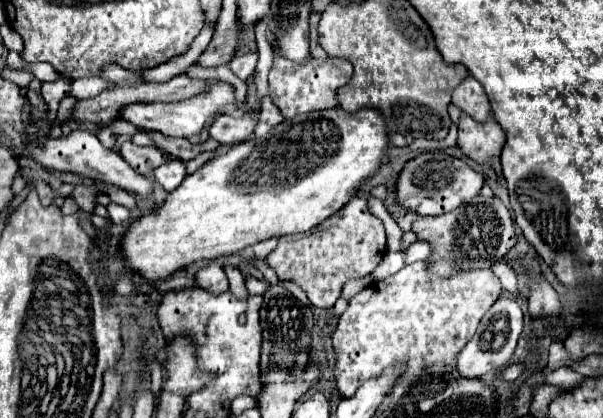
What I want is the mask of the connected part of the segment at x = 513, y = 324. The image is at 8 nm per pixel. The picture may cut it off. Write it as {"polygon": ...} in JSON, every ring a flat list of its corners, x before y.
{"polygon":[[499,296,495,300,495,304,485,312,473,338,461,350,459,362,457,362,459,372,467,378,475,378,475,376,503,370,509,364,509,360,517,348,517,340,521,336,521,330,523,330,523,312,521,312,519,304,515,304,511,298]]}

